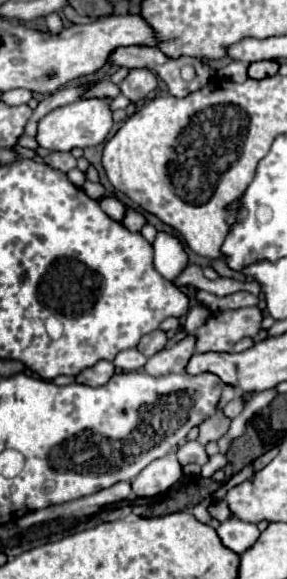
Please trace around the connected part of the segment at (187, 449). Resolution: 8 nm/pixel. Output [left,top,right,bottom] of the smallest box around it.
[176,440,208,466]

